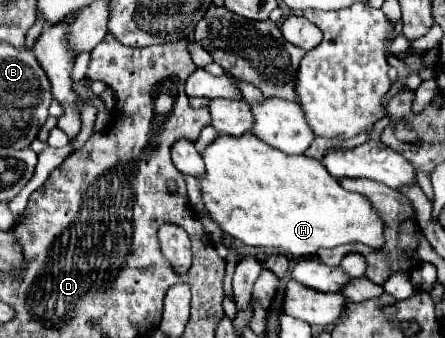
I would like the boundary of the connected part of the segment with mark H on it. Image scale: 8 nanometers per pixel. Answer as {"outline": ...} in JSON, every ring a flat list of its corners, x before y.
{"outline":[[255,134,245,136,219,136,213,144,207,146,203,154,207,174,199,178,203,190,203,202,209,210,211,220,235,240,247,246,271,248,289,260,313,258,319,250,329,250,349,242,361,242,379,250,385,244,383,222,373,204,355,192,349,192,339,186,339,180,333,178,325,166,307,156,287,156,281,150,261,142]]}

